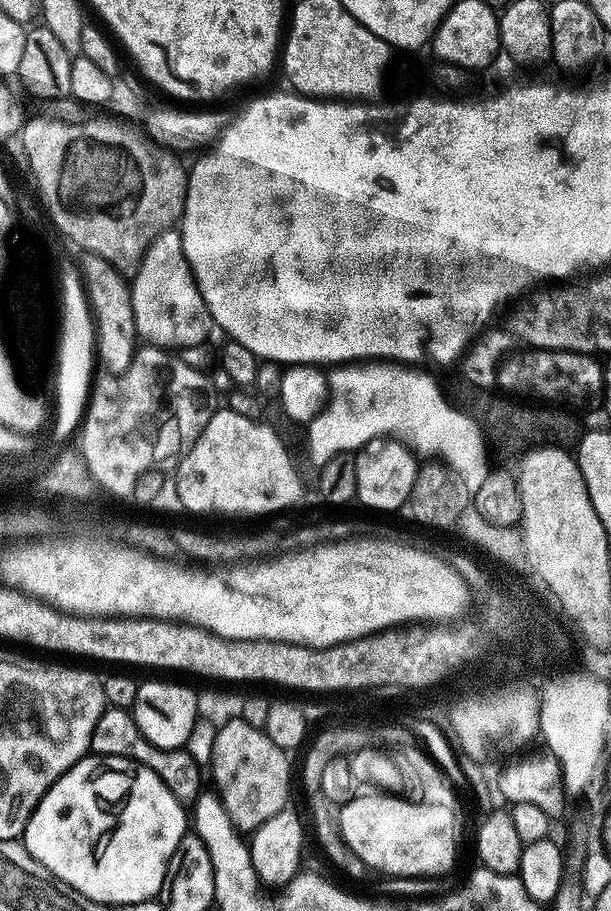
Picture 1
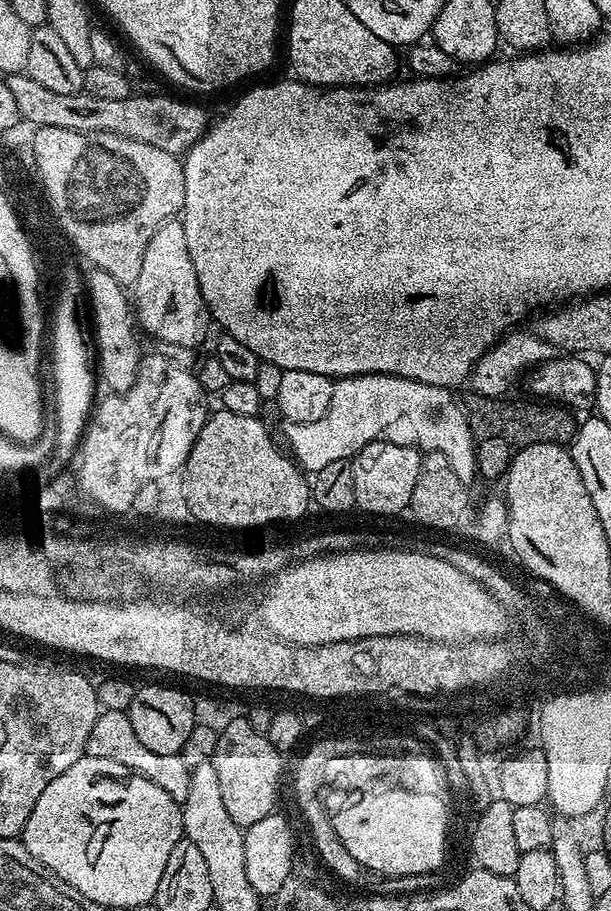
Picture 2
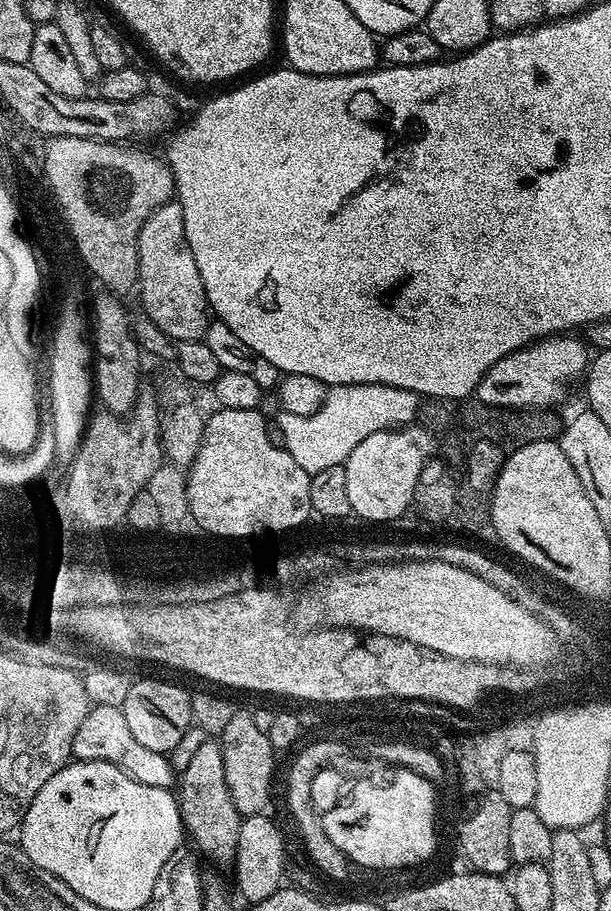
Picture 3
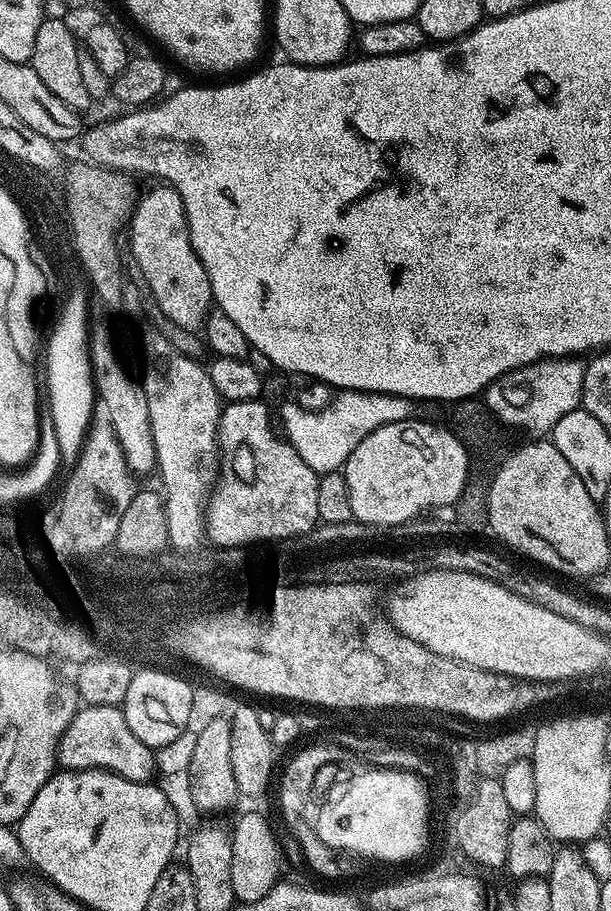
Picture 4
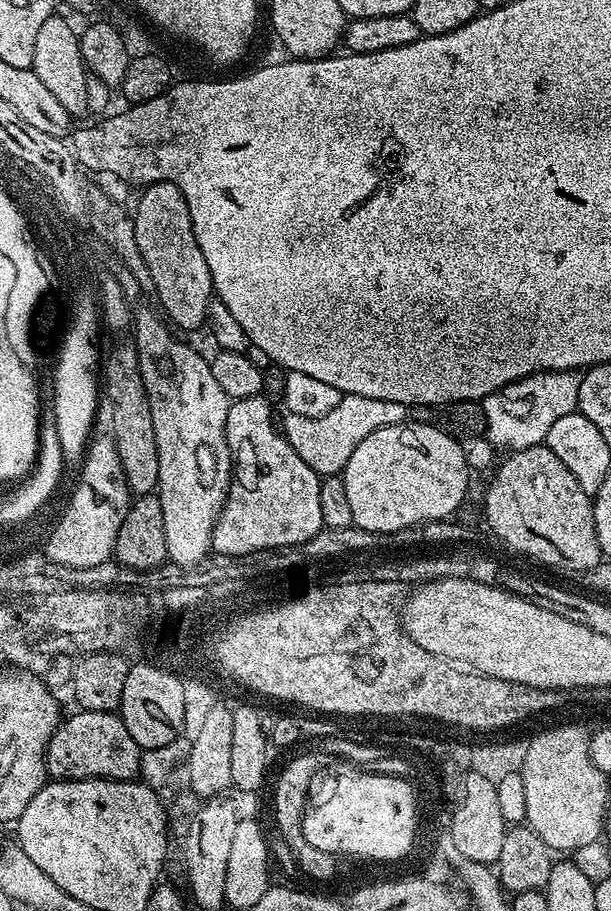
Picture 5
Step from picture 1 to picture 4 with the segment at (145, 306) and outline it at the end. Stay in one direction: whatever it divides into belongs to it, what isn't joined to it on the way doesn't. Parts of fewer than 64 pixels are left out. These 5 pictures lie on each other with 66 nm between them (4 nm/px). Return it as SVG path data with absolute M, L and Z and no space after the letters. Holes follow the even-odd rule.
M171 186L163 187L150 189L136 201L130 221L130 256L141 266L142 274L149 282L148 289L167 318L178 326L196 330L204 324L214 304L210 278L192 245L186 210L178 190Z

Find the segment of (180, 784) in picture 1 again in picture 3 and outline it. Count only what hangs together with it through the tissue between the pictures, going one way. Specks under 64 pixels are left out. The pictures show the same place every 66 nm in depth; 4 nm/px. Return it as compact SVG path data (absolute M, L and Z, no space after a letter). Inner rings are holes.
M89 707L86 718L82 720L82 726L78 726L78 734L74 734L72 756L76 760L110 762L126 774L130 774L130 778L146 786L171 789L178 780L178 772L173 768L171 759L165 753L158 750L146 750L146 746L142 746L142 742L138 742L138 738L130 734L130 726L126 722L123 708Z

